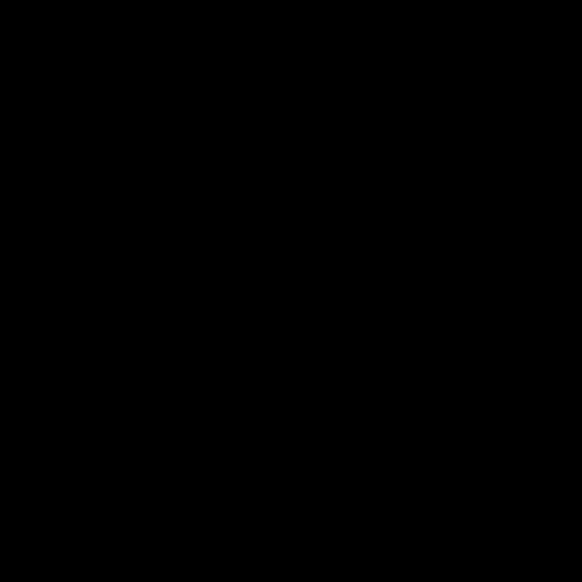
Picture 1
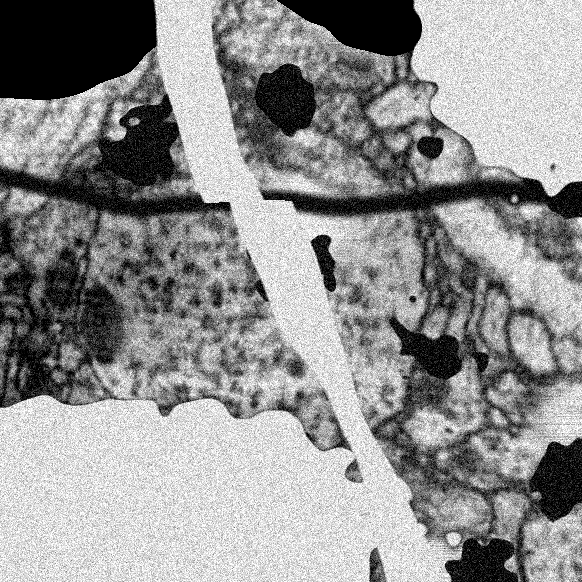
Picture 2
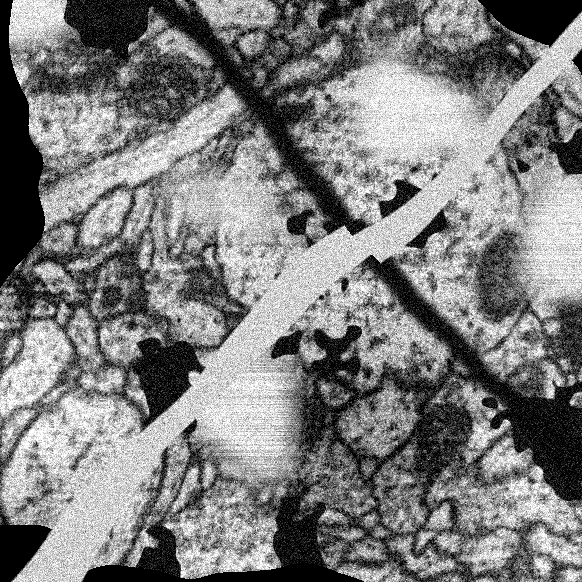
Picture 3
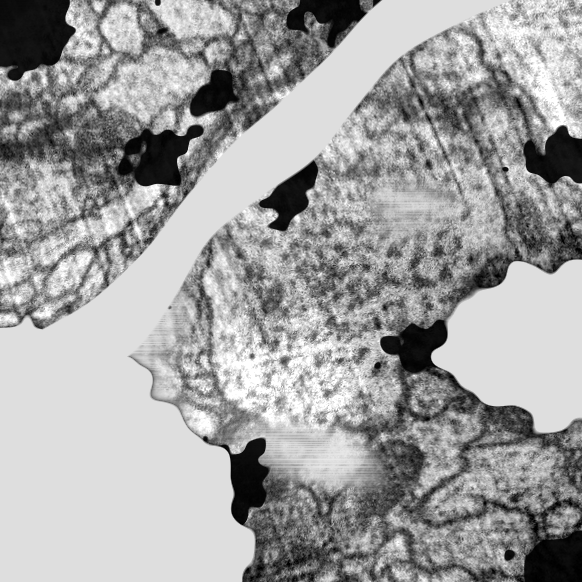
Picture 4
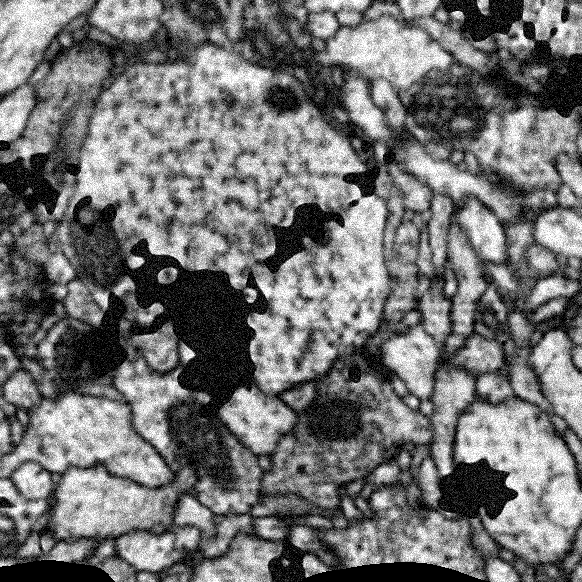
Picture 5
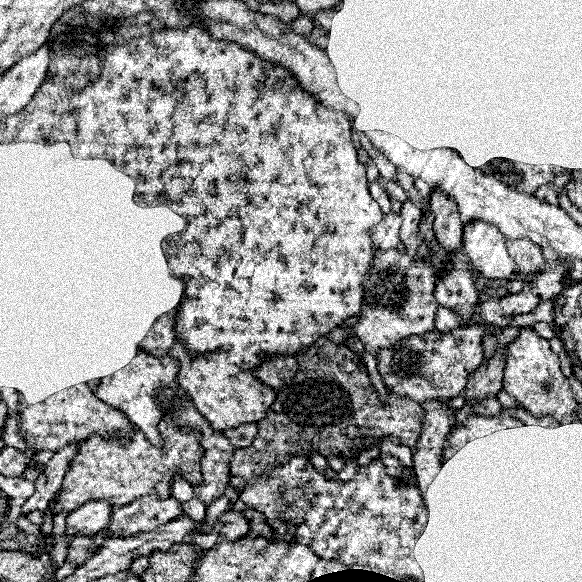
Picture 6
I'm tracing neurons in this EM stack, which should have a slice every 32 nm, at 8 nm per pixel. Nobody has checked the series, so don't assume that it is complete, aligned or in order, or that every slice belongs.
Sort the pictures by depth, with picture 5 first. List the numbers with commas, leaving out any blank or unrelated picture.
5, 4, 3, 2, 6

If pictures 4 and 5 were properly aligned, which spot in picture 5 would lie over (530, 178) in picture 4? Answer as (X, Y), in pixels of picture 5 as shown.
(48, 133)

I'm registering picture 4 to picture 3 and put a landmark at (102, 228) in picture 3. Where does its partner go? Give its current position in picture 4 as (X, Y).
(62, 284)

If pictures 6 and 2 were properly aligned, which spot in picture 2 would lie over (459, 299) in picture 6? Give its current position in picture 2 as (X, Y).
(508, 398)

